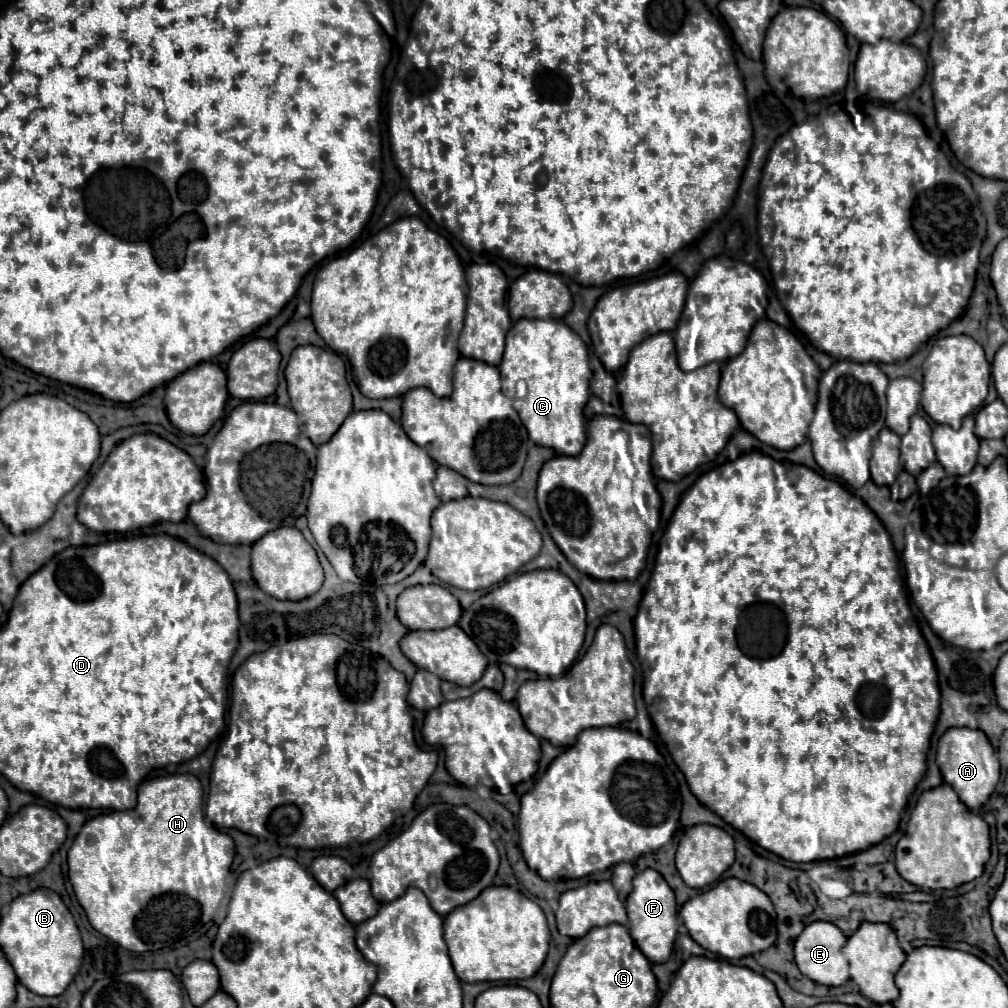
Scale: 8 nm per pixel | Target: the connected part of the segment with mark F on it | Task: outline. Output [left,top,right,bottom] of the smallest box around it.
[626,868,678,962]

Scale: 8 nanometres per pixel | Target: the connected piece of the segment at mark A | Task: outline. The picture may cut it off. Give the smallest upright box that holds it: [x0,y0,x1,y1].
[936,728,1000,810]

